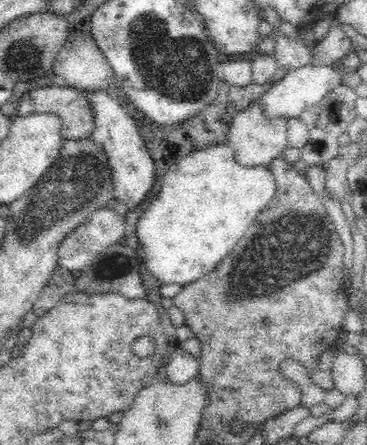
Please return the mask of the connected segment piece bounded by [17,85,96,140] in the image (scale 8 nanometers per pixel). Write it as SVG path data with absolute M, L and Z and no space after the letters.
M46 86L23 94L17 114L56 113L62 117L62 133L67 139L90 137L96 126L92 97L86 91L62 86Z

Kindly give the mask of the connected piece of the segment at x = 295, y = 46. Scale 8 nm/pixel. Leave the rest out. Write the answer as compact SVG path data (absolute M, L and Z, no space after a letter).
M281 32L276 33L275 51L272 55L278 68L287 70L304 66L311 59L311 53L304 41L299 37L287 37Z

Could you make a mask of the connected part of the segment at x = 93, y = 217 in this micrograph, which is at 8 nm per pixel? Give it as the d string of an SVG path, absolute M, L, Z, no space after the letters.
M109 209L95 210L64 238L58 248L59 266L69 272L82 272L92 264L98 254L116 244L124 236L126 218Z

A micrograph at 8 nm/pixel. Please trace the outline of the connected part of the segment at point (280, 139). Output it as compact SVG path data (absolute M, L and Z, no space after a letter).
M261 101L242 109L240 114L234 116L234 122L227 137L228 141L236 145L238 161L244 165L257 165L258 163L271 163L274 159L280 158L282 152L289 147L287 134L290 120L291 116L288 114L270 117Z

